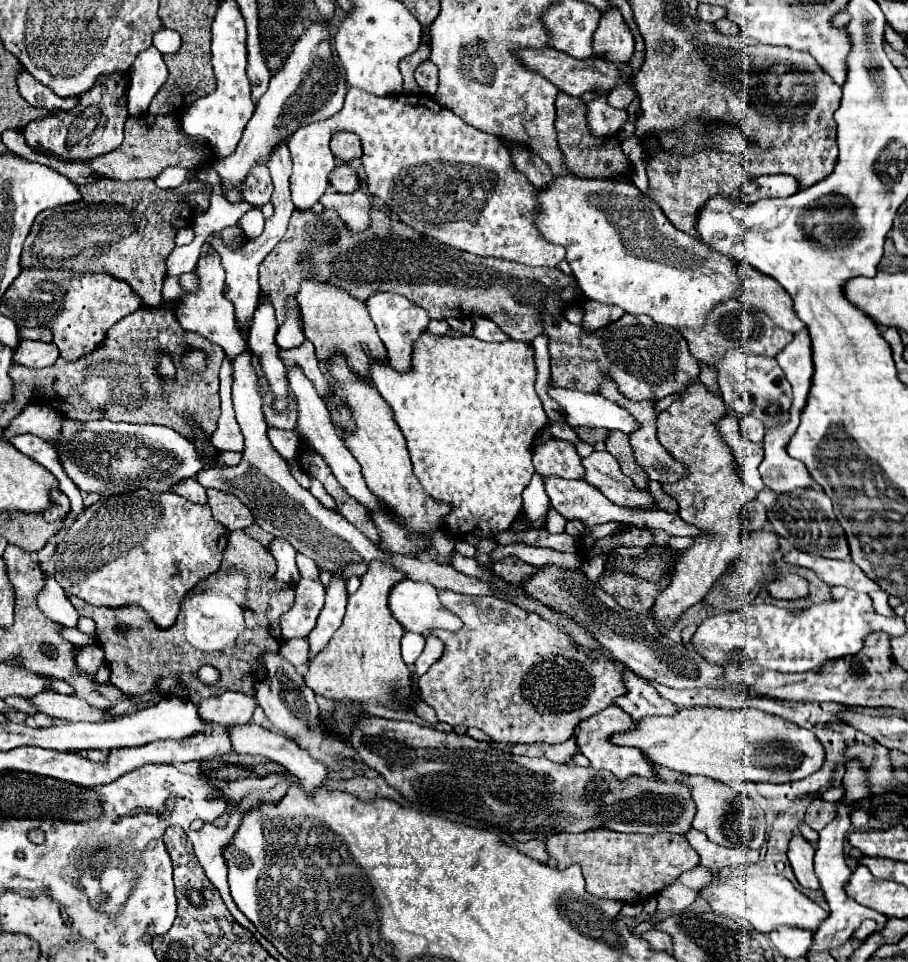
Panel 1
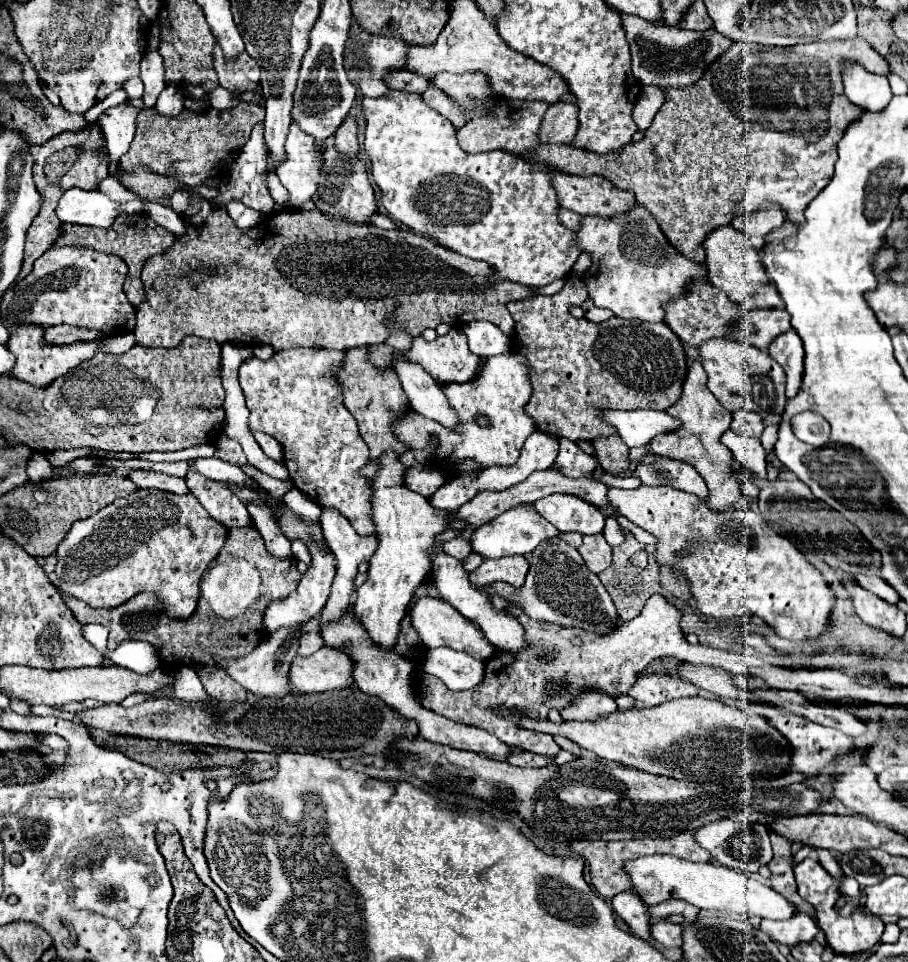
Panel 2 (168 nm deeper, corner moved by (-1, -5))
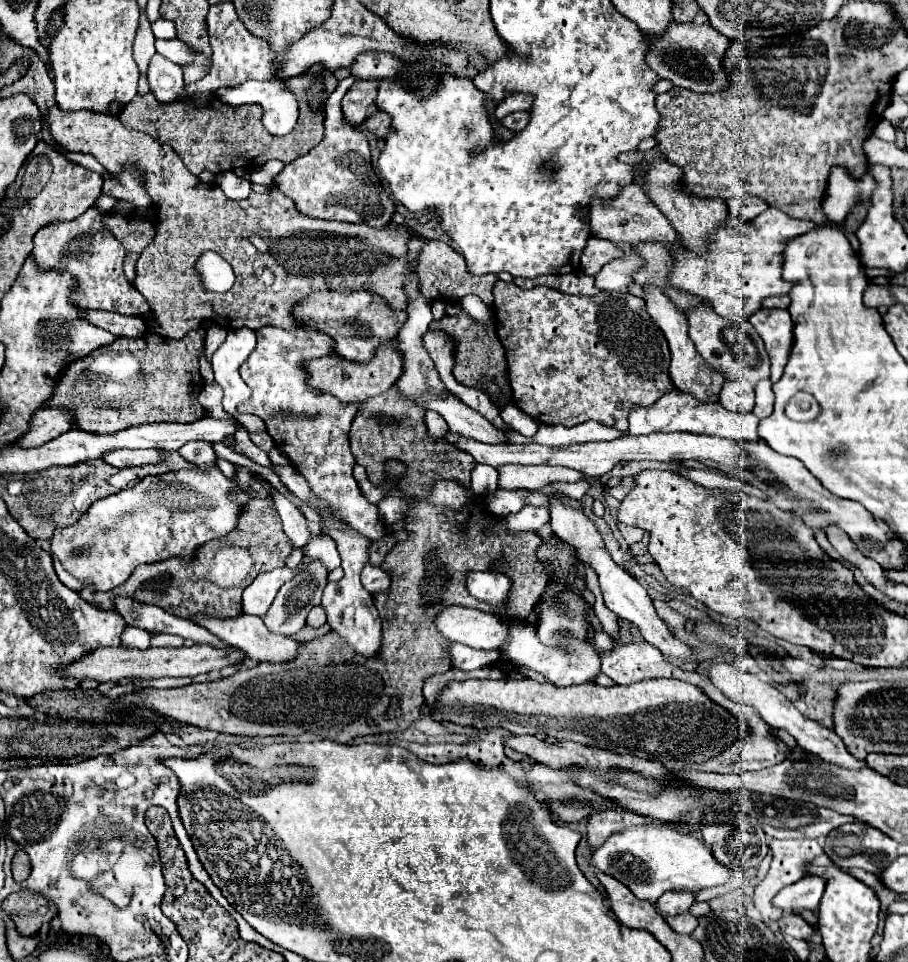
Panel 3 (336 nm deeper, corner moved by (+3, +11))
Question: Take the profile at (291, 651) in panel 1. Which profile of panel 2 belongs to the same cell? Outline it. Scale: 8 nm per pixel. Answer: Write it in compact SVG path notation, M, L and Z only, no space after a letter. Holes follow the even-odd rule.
M306 632L302 638L300 638L300 648L298 648L298 654L300 656L310 656L314 652L318 652L318 648L324 646L324 640L320 636L320 632Z

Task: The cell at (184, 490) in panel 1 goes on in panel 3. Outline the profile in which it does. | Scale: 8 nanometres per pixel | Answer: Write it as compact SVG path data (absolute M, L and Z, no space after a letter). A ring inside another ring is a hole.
M118 450L104 456L104 460L116 468L132 468L132 466L146 466L146 464L160 464L162 454L158 450Z

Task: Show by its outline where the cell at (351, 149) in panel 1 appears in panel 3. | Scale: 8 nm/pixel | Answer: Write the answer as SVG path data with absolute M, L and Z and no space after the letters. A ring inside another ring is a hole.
M356 80L356 84L352 84L352 88L342 98L342 114L344 114L344 122L348 126L356 128L366 120L368 110L374 104L376 90L378 90L376 80L374 82L372 80Z

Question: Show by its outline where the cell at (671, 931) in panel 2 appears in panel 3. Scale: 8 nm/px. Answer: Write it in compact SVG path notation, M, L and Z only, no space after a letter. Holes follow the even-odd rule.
M666 892L666 896L660 896L656 902L658 912L664 918L684 914L694 904L694 894L690 892Z

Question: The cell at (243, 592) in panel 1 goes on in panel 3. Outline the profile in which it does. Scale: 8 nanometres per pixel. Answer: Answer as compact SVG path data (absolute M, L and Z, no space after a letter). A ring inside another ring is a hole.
M252 498L240 518L238 526L216 540L202 544L194 560L184 562L170 558L164 562L138 566L132 576L118 588L102 594L94 592L94 606L112 612L114 598L126 596L142 604L154 604L180 618L190 618L192 614L206 614L214 618L234 618L242 614L242 590L260 574L274 568L284 568L286 558L292 552L292 542L282 530L280 516L274 508L274 500Z

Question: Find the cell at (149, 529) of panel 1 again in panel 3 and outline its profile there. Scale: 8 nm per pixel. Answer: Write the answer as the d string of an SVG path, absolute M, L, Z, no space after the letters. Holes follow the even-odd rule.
M190 468L164 472L158 476L144 476L132 488L124 488L118 494L96 500L76 520L76 524L58 528L52 536L52 554L62 562L66 572L70 572L82 584L94 586L96 592L108 592L120 586L140 564L152 564L170 558L192 560L198 546L232 532L232 528L238 524L242 506L226 496L230 490L236 490L236 484L230 482L218 468L214 468L214 472L198 472L198 468Z

